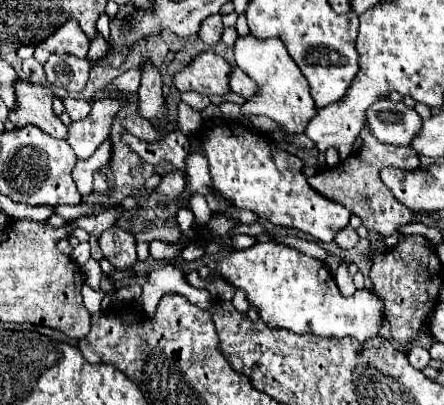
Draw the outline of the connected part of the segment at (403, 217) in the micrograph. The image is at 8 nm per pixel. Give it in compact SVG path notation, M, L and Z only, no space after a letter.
M362 129L360 137L364 141L364 147L358 153L352 153L350 157L346 157L344 161L340 161L336 167L324 169L312 177L308 177L310 187L324 195L326 199L340 203L344 207L348 207L354 215L358 215L362 219L362 223L366 225L368 231L378 233L378 235L394 235L400 237L402 233L398 233L400 225L412 223L414 213L408 207L402 207L392 191L382 183L380 179L380 169L382 167L400 167L400 169L416 169L420 167L420 159L418 153L410 147L394 147L394 145L384 145L378 139L374 139L370 135L370 131Z

